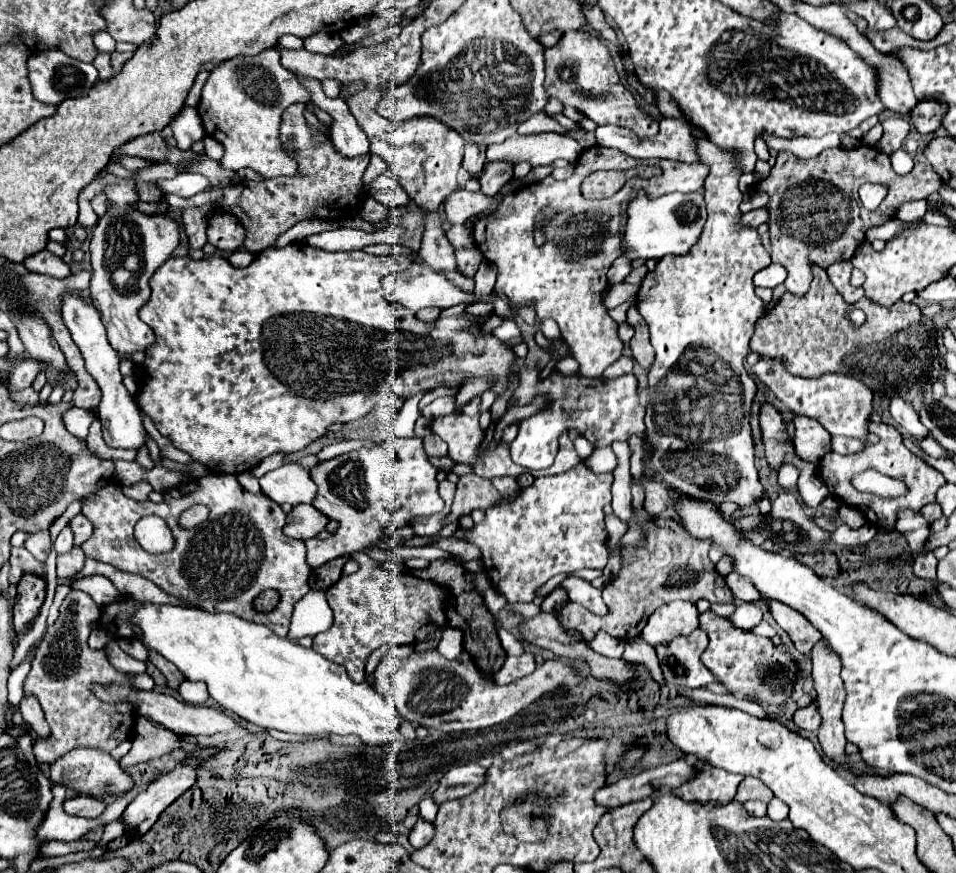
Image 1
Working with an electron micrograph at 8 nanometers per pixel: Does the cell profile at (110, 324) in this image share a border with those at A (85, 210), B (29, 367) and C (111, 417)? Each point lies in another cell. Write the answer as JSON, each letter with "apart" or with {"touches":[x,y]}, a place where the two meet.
{"A":{"touches":[110,183]},"B":"apart","C":{"touches":[104,327]}}

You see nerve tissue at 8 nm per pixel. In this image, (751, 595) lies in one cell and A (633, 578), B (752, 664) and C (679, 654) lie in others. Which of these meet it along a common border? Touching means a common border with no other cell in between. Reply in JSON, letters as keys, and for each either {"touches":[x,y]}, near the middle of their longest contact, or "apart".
{"A":{"touches":[730,588]},"B":"apart","C":"apart"}

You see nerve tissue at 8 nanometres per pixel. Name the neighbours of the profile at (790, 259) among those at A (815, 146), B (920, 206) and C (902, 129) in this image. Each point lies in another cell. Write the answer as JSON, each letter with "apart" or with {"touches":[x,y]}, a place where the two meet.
{"A":{"touches":[800,156]},"B":{"touches":[908,201]},"C":{"touches":[882,151]}}

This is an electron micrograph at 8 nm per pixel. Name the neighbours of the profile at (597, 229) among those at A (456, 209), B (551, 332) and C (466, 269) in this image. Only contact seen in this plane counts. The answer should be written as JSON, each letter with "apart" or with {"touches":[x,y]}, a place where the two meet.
{"A":{"touches":[497,208]},"B":{"touches":[556,322]},"C":{"touches":[480,251]}}

